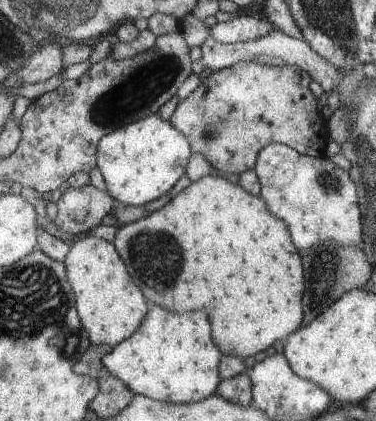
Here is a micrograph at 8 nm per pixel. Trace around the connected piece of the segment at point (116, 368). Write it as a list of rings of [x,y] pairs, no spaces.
[[[152,305],[152,313],[148,313],[148,321],[140,327],[140,333],[116,345],[112,352],[103,357],[103,365],[115,377],[122,379],[136,391],[136,394],[170,404],[190,404],[207,400],[216,395],[223,381],[220,374],[220,364],[223,361],[222,351],[214,345],[210,335],[210,323],[206,313],[200,309],[196,313],[170,313],[160,305]]]

